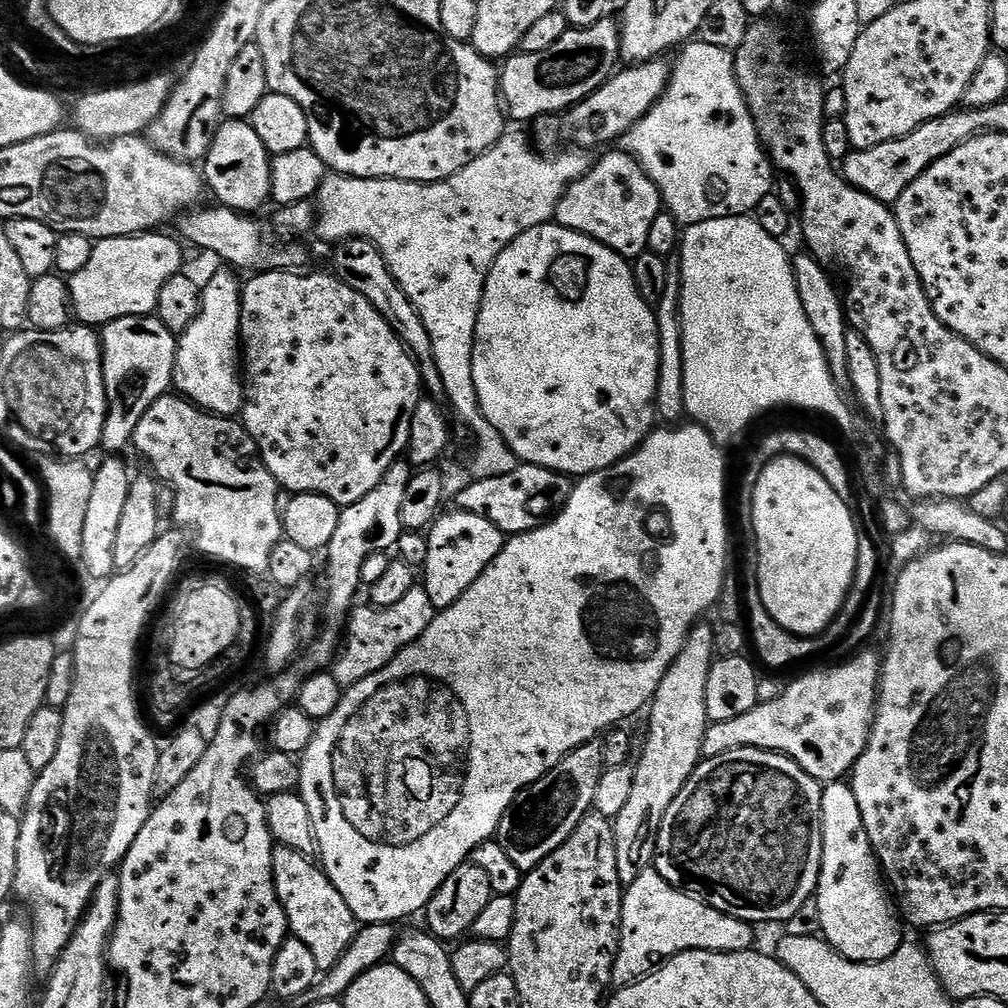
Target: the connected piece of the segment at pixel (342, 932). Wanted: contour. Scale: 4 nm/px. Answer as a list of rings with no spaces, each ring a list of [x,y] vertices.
[[[273,847],[272,873],[280,905],[288,919],[289,933],[301,940],[309,948],[310,954],[314,954],[314,962],[318,962],[321,973],[329,972],[338,966],[342,954],[346,954],[358,931],[357,918],[350,906],[346,906],[346,898],[338,894],[323,867],[298,850]]]

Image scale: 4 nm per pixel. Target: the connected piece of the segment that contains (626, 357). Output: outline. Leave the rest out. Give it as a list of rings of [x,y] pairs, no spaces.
[[[555,222],[539,224],[536,228],[526,230],[518,238],[514,238],[514,242],[510,242],[510,246],[506,246],[506,250],[502,250],[502,254],[498,254],[498,258],[486,278],[486,286],[482,294],[482,306],[478,314],[478,326],[476,327],[476,337],[474,338],[474,386],[478,390],[478,402],[482,406],[482,414],[486,414],[490,426],[494,426],[494,430],[498,430],[498,434],[502,434],[505,442],[512,447],[512,452],[516,456],[517,461],[549,468],[555,472],[563,472],[569,478],[579,478],[589,476],[591,472],[606,470],[620,460],[625,460],[630,453],[635,452],[639,448],[641,442],[648,436],[649,432],[653,431],[654,425],[657,423],[656,391],[658,390],[659,382],[659,364],[659,332],[656,325],[656,313],[653,305],[647,304],[642,298],[642,294],[638,294],[638,286],[634,282],[632,265],[625,257],[620,256],[614,250],[610,250],[602,242],[595,240],[594,237],[575,232],[569,228],[563,228],[561,224]]]

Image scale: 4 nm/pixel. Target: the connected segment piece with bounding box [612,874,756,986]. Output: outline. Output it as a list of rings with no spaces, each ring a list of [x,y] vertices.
[[[659,874],[653,875],[652,892],[640,892],[636,896],[636,908],[626,906],[622,910],[620,919],[620,949],[614,962],[612,971],[612,983],[616,986],[633,984],[635,980],[641,980],[643,976],[653,971],[657,962],[663,962],[680,952],[746,952],[753,947],[756,940],[753,925],[739,920],[733,916],[722,914],[714,910],[710,905],[689,896],[675,888],[666,878]]]

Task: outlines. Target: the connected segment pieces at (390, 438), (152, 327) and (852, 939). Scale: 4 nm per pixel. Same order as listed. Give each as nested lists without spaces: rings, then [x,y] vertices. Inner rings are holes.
[[[269,270],[253,275],[253,280],[243,285],[240,294],[240,342],[242,345],[242,379],[244,382],[244,407],[242,423],[250,438],[256,443],[260,457],[276,479],[276,483],[288,494],[309,492],[322,494],[334,503],[347,506],[366,498],[382,482],[386,470],[405,455],[410,438],[410,418],[414,418],[414,406],[422,399],[420,368],[407,346],[394,334],[390,322],[382,318],[358,290],[346,286],[339,276],[328,272],[309,270]]]
[[[131,316],[118,318],[103,325],[99,333],[102,350],[102,374],[109,393],[120,392],[135,376],[141,376],[140,393],[136,396],[137,409],[149,408],[158,398],[169,395],[176,374],[177,337],[159,316]]]
[[[828,782],[823,785],[822,794],[822,866],[820,867],[820,885],[816,887],[814,905],[816,916],[820,919],[823,939],[828,945],[841,952],[848,960],[859,964],[873,964],[890,958],[900,949],[901,917],[897,905],[890,895],[889,885],[876,859],[876,852],[870,842],[870,834],[862,822],[862,810],[858,810],[858,798],[848,782]]]

